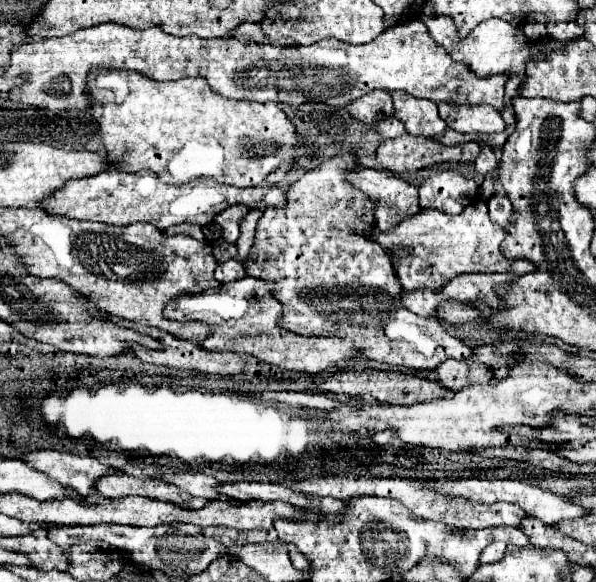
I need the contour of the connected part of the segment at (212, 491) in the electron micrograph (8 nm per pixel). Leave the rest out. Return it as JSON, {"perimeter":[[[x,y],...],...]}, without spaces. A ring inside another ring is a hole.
{"perimeter":[[[169,473],[169,475],[163,475],[165,481],[181,487],[183,491],[187,491],[189,495],[193,497],[205,497],[205,499],[227,499],[223,497],[217,487],[219,483],[209,477],[209,475],[203,475],[203,473]]]}

